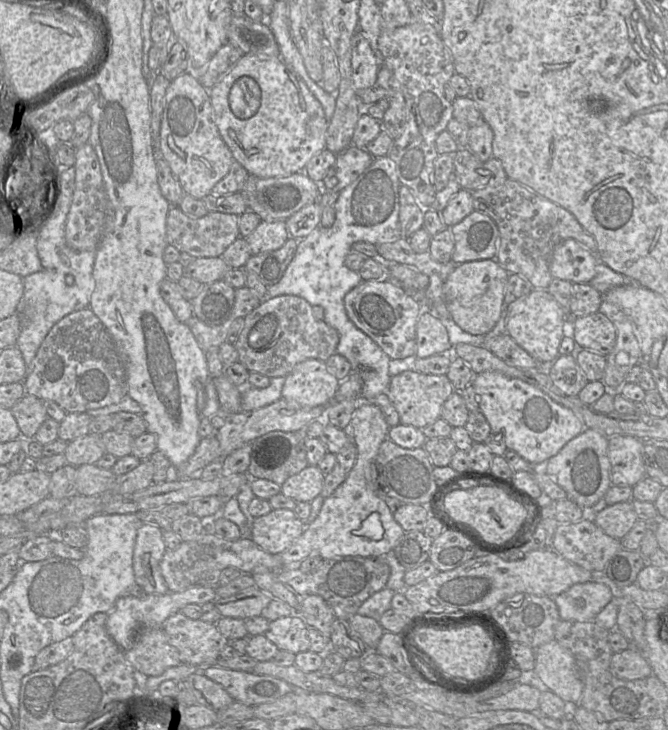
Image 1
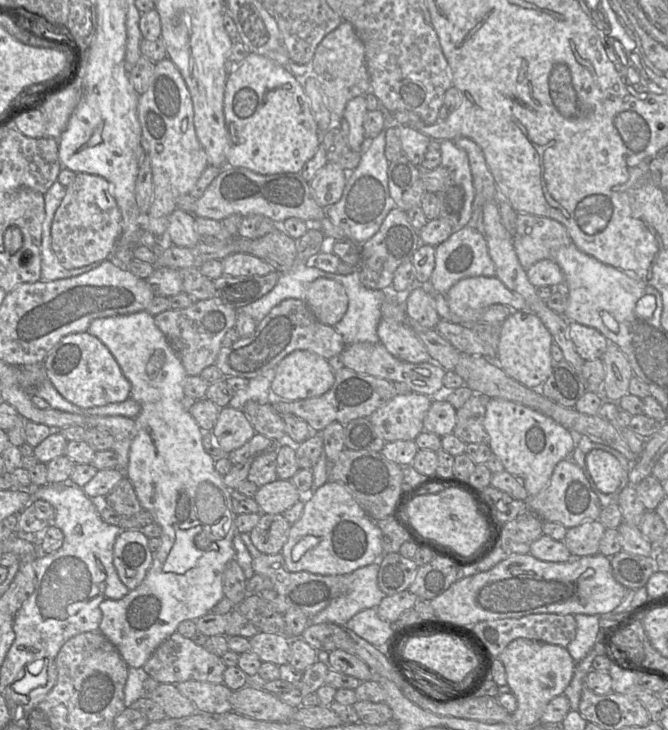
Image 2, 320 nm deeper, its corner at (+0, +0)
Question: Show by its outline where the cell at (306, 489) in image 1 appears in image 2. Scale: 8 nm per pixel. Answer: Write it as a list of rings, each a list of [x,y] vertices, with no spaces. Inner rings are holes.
[[[277,479],[258,488],[254,499],[262,514],[283,514],[298,502],[302,495],[289,479]]]

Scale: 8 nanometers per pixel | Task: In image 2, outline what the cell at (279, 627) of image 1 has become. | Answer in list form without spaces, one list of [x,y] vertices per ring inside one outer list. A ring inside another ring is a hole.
[[[260,632],[249,639],[250,651],[255,653],[261,662],[271,662],[277,666],[287,664],[290,659],[291,640],[285,635]]]

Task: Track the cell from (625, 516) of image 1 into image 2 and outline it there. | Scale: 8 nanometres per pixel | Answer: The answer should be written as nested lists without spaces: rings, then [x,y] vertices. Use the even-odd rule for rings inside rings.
[[[588,520],[567,529],[564,544],[573,558],[599,553],[599,543],[606,528],[597,520]]]

